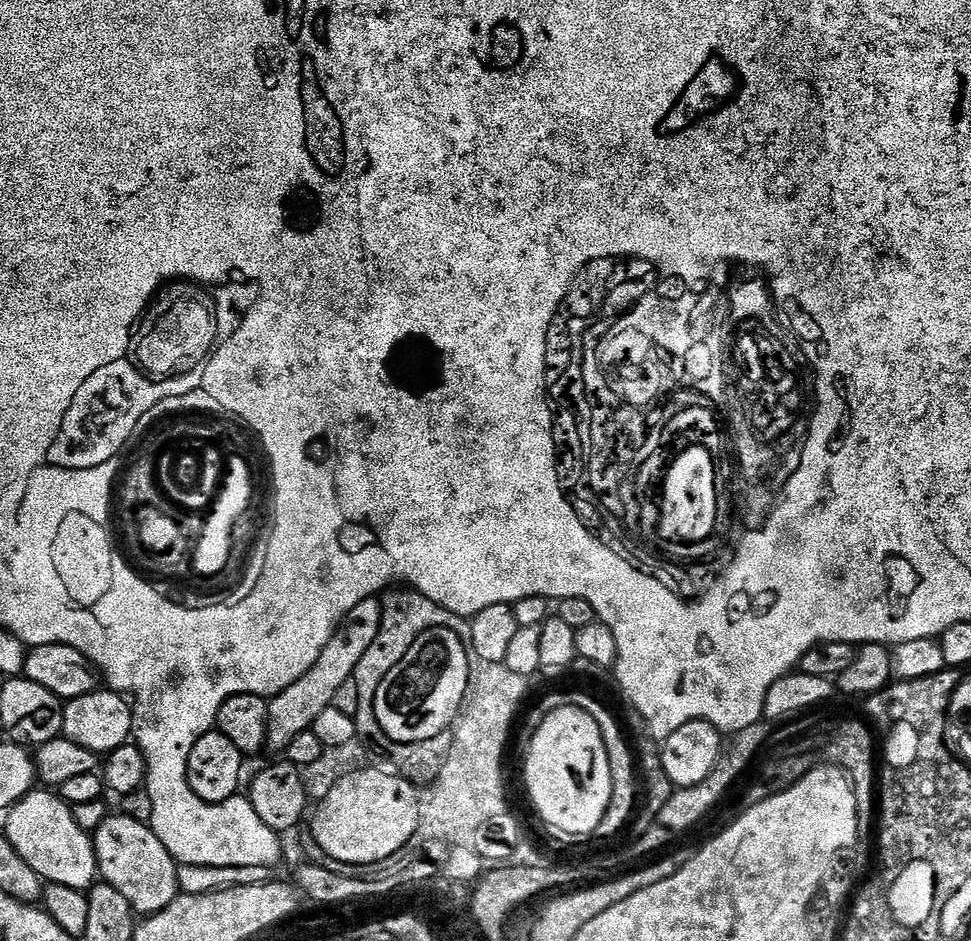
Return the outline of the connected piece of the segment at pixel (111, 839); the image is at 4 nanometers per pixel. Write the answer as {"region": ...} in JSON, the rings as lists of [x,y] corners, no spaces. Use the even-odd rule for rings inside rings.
{"region":[[[105,815],[104,821],[94,830],[94,843],[99,879],[114,886],[114,890],[130,902],[133,913],[161,912],[181,891],[180,876],[176,873],[178,861],[162,842],[158,842],[145,821],[143,824],[132,816]]]}

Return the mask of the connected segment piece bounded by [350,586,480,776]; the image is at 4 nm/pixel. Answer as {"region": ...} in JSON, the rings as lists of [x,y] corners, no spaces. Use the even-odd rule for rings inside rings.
{"region":[[[396,586],[385,591],[379,597],[379,602],[380,629],[374,642],[370,642],[370,646],[366,646],[366,654],[362,654],[362,658],[358,658],[358,666],[354,666],[350,681],[351,687],[356,687],[356,712],[354,711],[356,740],[363,751],[365,748],[376,759],[373,761],[379,762],[385,769],[401,776],[404,768],[399,762],[399,750],[405,745],[402,742],[394,742],[394,738],[390,738],[386,734],[386,730],[382,730],[376,717],[374,697],[378,694],[378,686],[382,686],[386,674],[397,671],[405,663],[403,660],[404,655],[408,652],[408,647],[415,642],[416,635],[426,631],[427,628],[429,630],[449,628],[454,634],[458,634],[458,638],[468,655],[469,665],[479,665],[480,659],[478,658],[478,650],[474,650],[474,630],[469,617],[454,614],[450,610],[438,606],[438,602],[426,598],[426,594],[407,586]]]}

